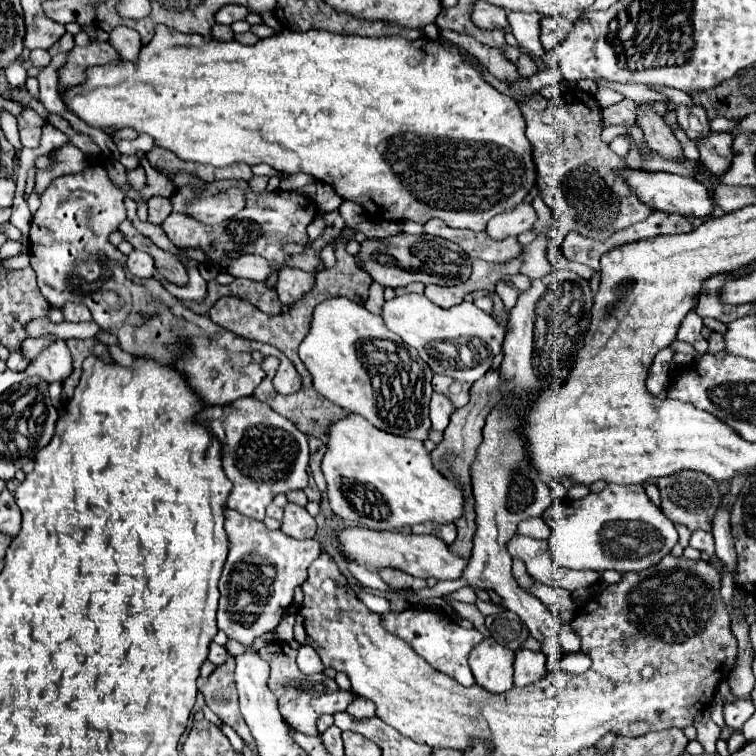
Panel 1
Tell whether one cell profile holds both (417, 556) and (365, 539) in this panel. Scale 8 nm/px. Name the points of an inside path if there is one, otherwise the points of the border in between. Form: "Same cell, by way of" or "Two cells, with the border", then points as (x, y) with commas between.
Same cell, by way of (393, 543)

